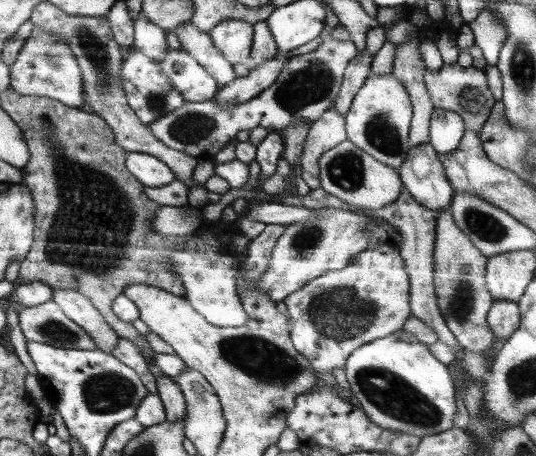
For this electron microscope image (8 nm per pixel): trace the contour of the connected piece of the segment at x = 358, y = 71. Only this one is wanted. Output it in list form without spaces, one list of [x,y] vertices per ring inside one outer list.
[[[365,47],[364,50],[358,50],[358,54],[353,61],[346,67],[345,77],[337,99],[334,101],[335,108],[341,115],[346,115],[349,111],[351,102],[359,88],[364,84],[364,81],[369,77],[371,64],[373,63],[374,55],[369,53]]]

